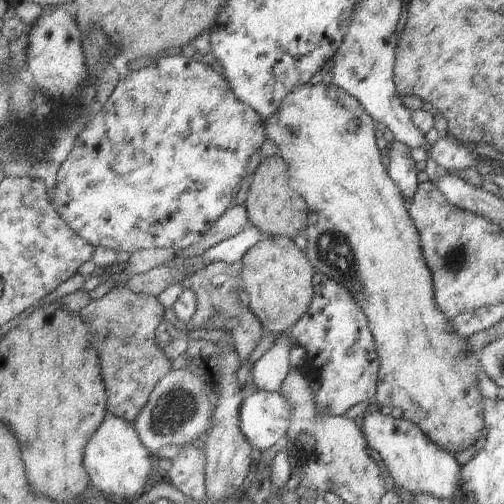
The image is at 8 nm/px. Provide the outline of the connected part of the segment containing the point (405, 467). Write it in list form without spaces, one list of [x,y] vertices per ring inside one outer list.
[[[379,412],[361,417],[361,430],[368,445],[380,454],[394,485],[403,488],[411,495],[428,495],[437,499],[449,501],[465,501],[468,496],[464,493],[462,470],[459,460],[449,449],[437,445],[413,421],[383,416]]]

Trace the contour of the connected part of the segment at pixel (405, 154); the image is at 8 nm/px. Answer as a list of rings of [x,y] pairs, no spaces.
[[[397,140],[388,142],[386,149],[390,161],[388,172],[407,203],[415,199],[420,186],[417,164],[411,157],[411,152],[411,149]]]

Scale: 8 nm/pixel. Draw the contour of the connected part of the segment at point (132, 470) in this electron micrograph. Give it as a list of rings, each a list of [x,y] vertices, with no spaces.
[[[109,414],[100,430],[92,437],[90,444],[87,444],[84,464],[95,491],[100,491],[105,497],[117,503],[121,501],[131,503],[143,496],[156,480],[151,456],[133,424],[119,416]]]

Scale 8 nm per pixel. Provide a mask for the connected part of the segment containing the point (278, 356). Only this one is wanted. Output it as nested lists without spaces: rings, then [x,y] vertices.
[[[289,333],[281,335],[269,351],[254,364],[251,368],[254,384],[258,389],[270,392],[281,391],[281,384],[285,383],[290,374],[289,364],[290,345],[294,344]]]

